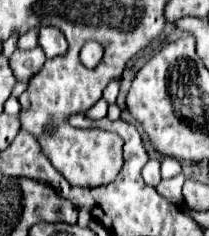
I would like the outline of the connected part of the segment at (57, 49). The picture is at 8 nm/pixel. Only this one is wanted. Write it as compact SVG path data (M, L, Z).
M42 26L40 34L38 34L38 44L42 46L46 58L54 58L54 56L62 56L68 48L64 34L54 28L54 26Z

